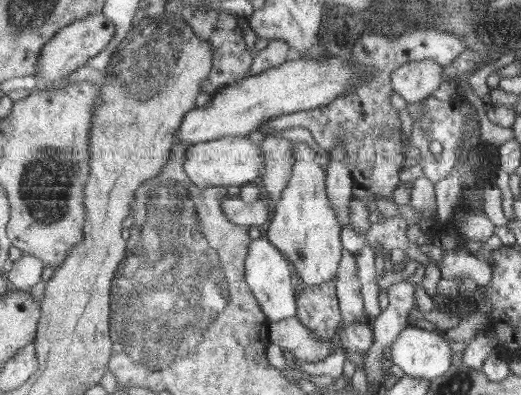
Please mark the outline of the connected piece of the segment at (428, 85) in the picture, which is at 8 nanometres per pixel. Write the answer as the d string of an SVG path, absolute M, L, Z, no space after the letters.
M411 60L391 72L393 90L408 102L428 98L438 88L441 77L442 67L434 60Z

